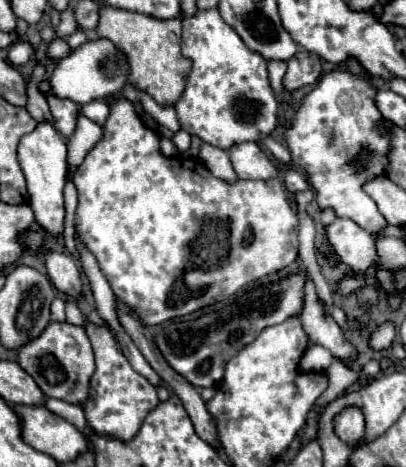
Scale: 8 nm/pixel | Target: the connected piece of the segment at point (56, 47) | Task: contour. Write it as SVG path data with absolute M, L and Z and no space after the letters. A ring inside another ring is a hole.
M56 37L56 39L54 39L50 45L48 45L46 57L48 57L48 59L56 59L56 61L60 61L60 59L68 57L70 53L72 53L72 49L70 49L70 45L68 45L68 39Z

